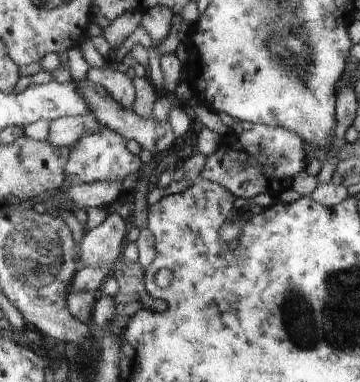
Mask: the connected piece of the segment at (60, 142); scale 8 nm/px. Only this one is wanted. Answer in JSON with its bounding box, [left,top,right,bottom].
[47,115,103,148]

